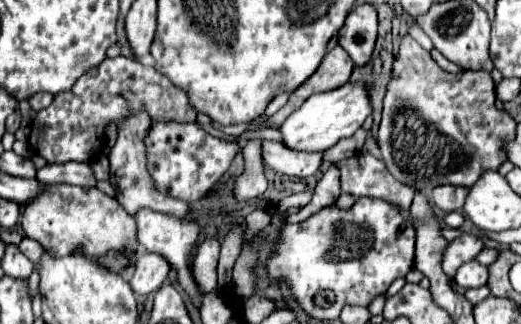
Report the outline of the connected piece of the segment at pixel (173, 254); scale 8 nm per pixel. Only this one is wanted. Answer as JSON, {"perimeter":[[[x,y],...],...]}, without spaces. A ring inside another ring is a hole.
{"perimeter":[[[142,209],[134,219],[138,223],[138,241],[140,241],[140,245],[144,249],[148,249],[152,253],[158,253],[158,255],[162,255],[162,257],[168,259],[168,263],[178,271],[180,285],[192,297],[194,307],[200,307],[200,291],[198,291],[198,285],[192,279],[192,271],[188,267],[188,257],[190,257],[194,245],[198,243],[200,227],[194,221],[190,221],[190,219],[176,221],[170,215],[162,215],[162,213],[156,213],[156,211],[150,211],[150,209]]]}

